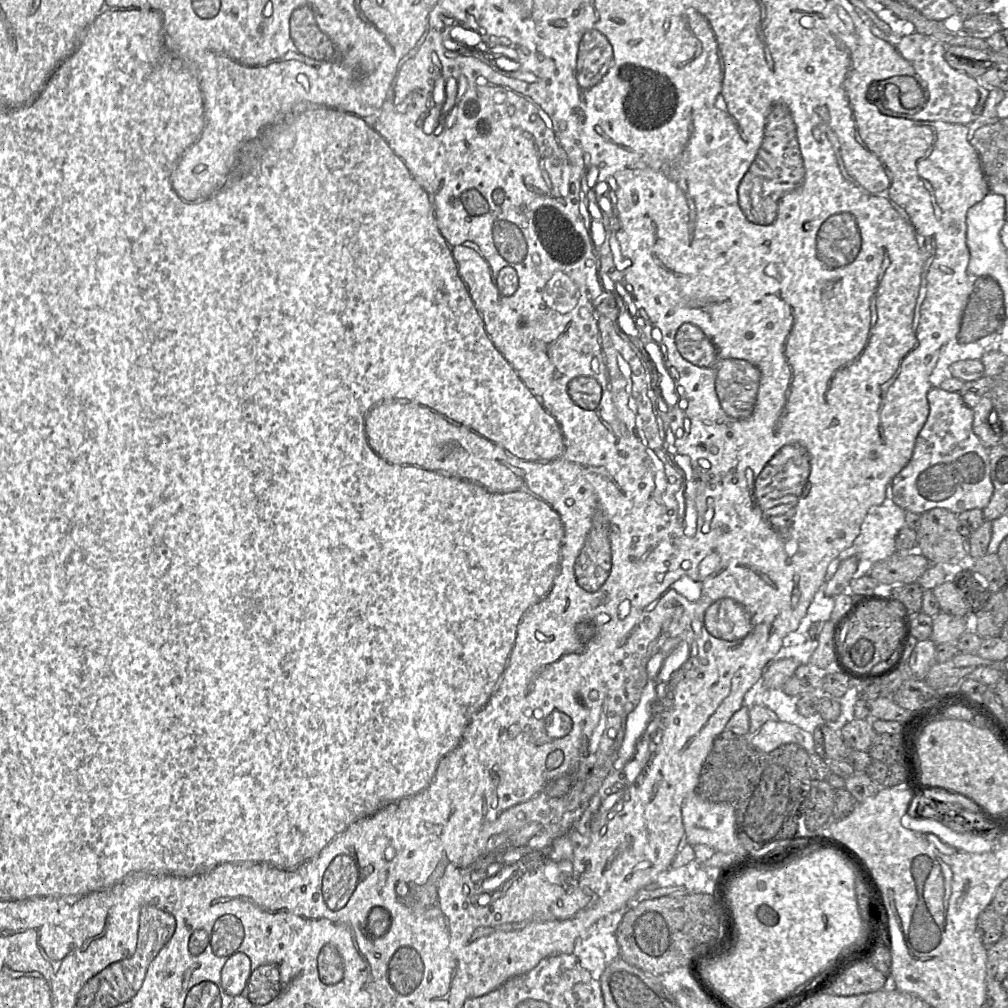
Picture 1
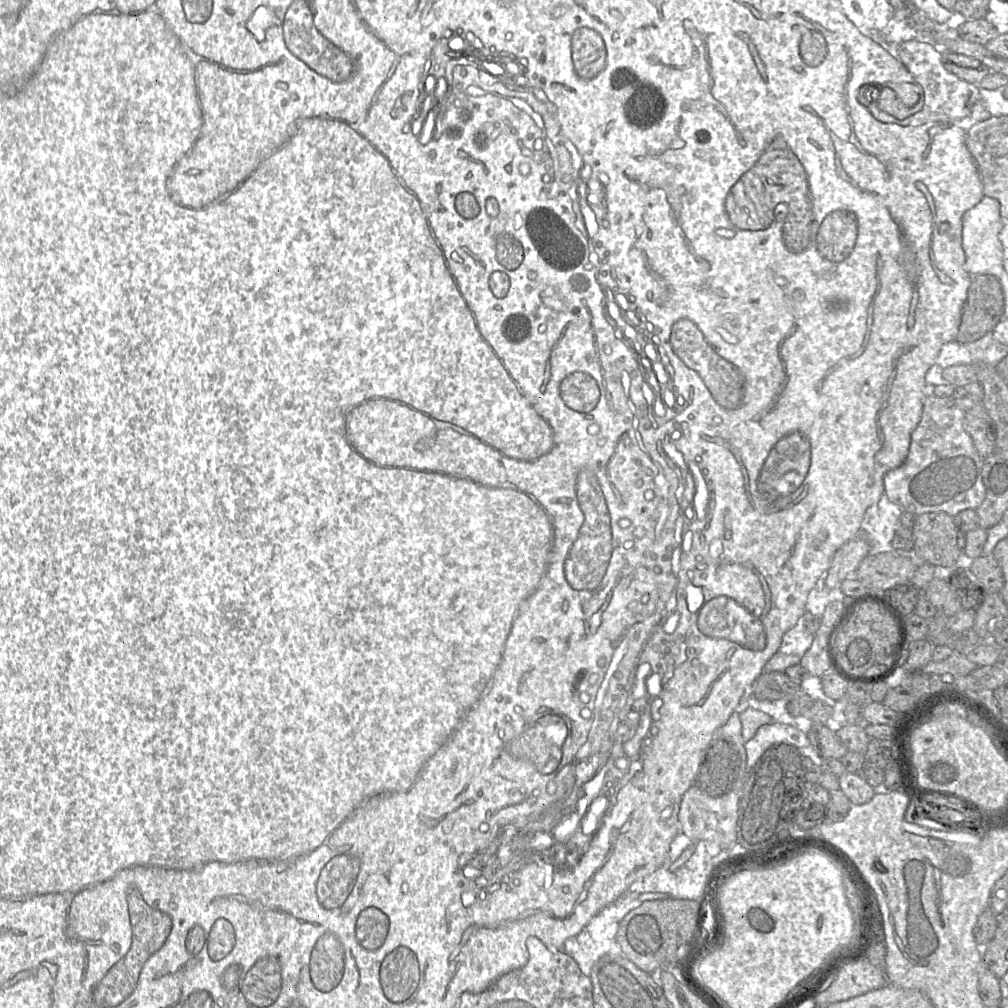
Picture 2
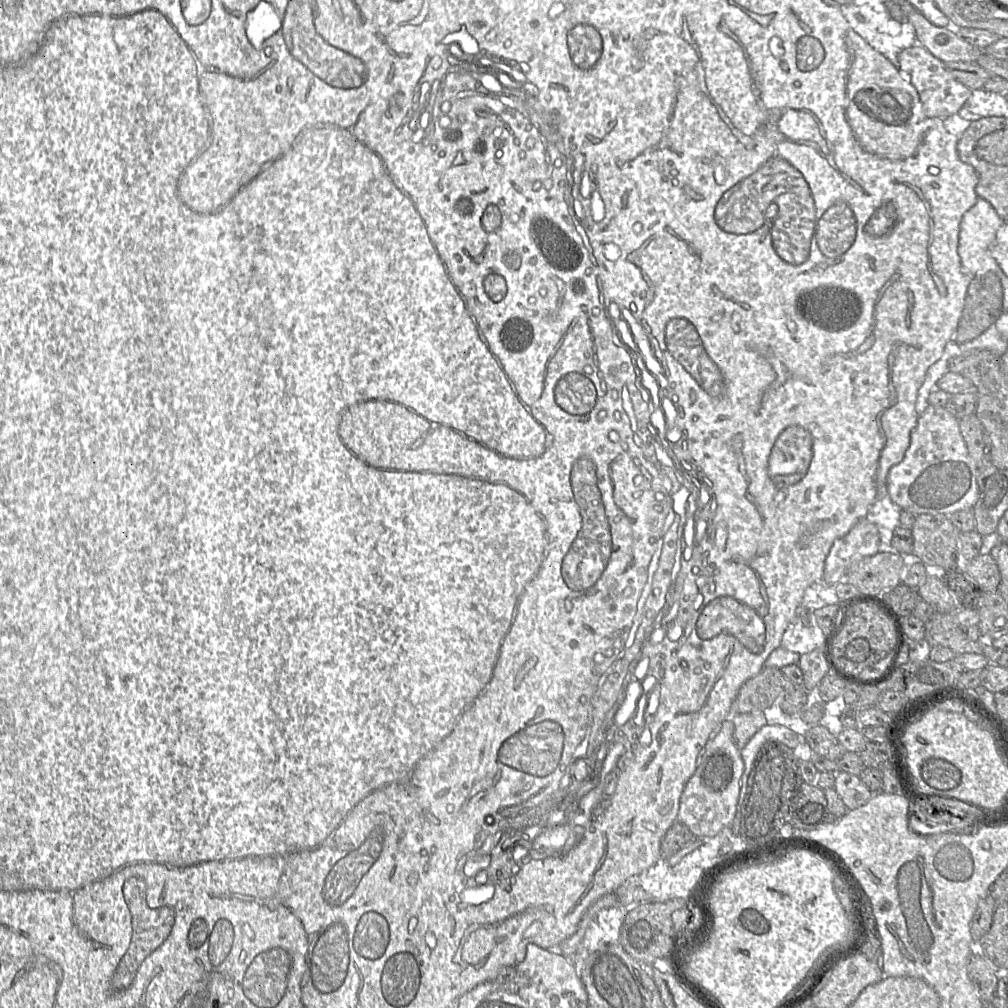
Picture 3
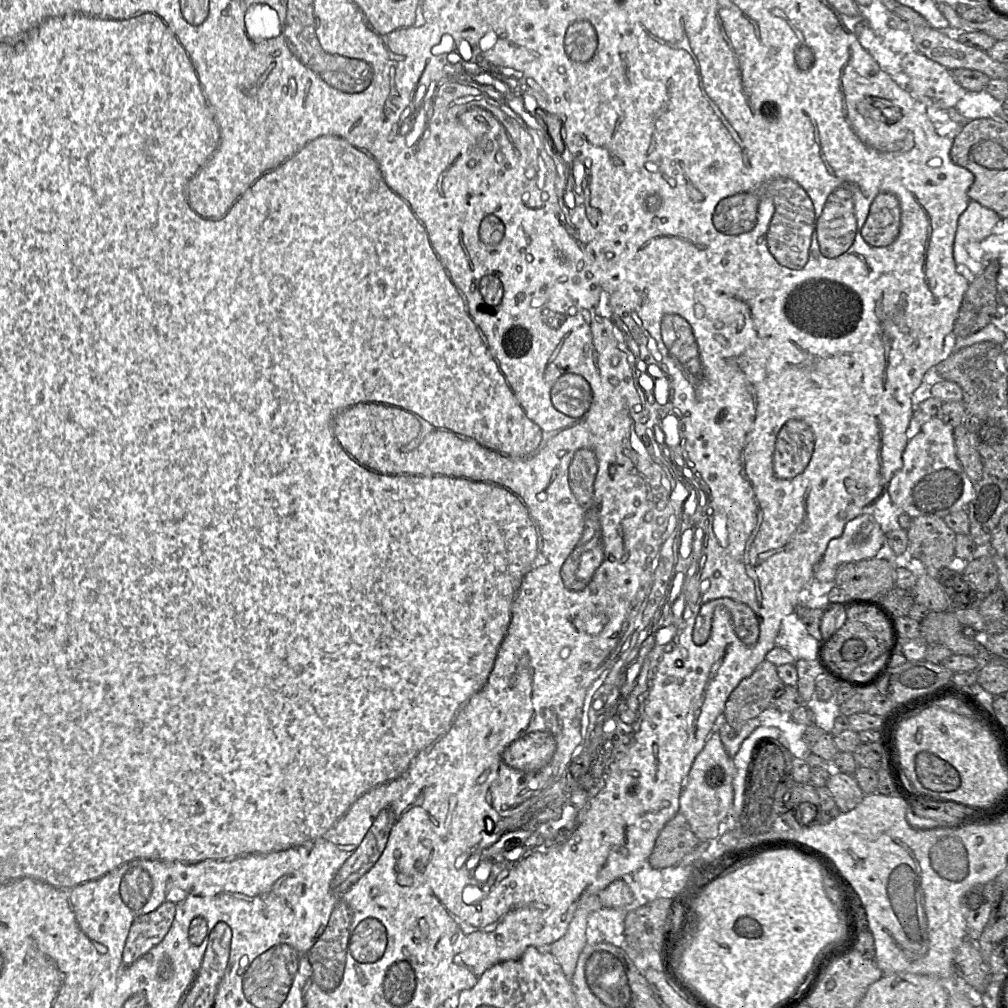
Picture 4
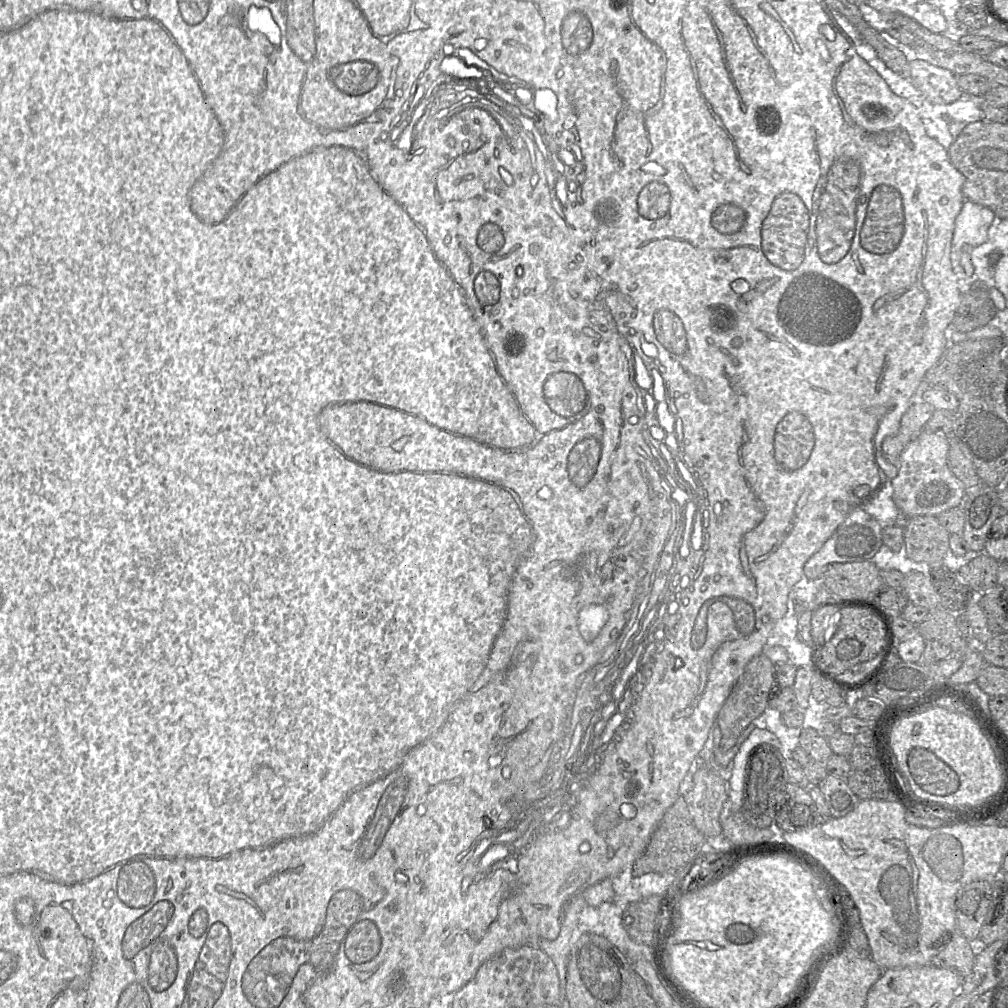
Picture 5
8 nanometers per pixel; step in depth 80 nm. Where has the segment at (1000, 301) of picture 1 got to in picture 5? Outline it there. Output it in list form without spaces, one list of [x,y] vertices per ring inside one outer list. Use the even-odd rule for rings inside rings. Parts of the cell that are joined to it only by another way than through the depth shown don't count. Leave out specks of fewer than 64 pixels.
[[[975,281],[970,290],[962,295],[951,324],[954,330],[970,332],[989,324],[997,312],[987,285],[982,281]]]

